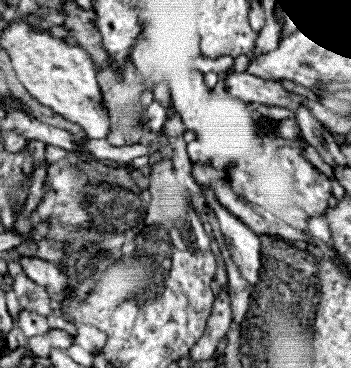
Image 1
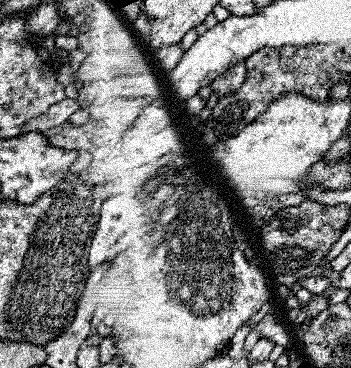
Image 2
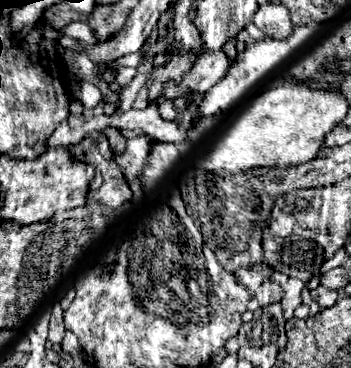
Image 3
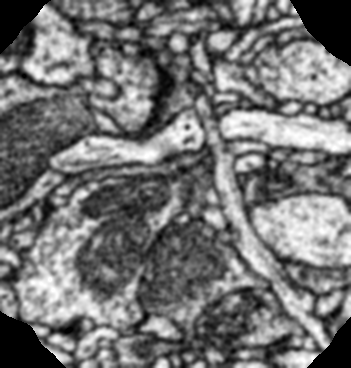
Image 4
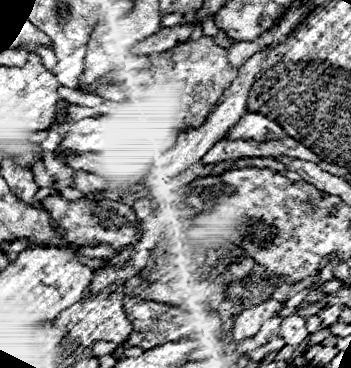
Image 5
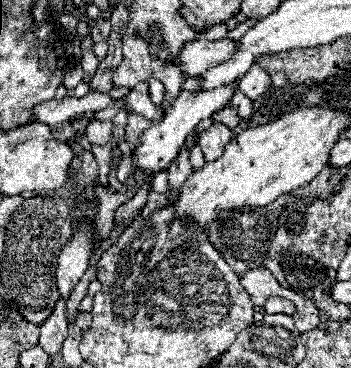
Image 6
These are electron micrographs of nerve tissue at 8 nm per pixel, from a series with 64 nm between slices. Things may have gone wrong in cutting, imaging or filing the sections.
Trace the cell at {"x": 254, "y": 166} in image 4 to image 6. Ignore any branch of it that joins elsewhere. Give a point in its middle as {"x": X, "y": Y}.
{"x": 213, "y": 141}

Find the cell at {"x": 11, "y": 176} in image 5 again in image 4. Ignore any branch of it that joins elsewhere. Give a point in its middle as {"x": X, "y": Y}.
{"x": 311, "y": 159}

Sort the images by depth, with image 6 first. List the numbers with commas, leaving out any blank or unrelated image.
6, 3, 2, 4, 1, 5

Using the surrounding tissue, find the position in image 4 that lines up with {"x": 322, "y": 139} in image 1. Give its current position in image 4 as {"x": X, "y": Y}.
{"x": 136, "y": 23}

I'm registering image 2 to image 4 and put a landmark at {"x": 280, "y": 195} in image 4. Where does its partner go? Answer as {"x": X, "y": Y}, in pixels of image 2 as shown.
{"x": 238, "y": 131}

